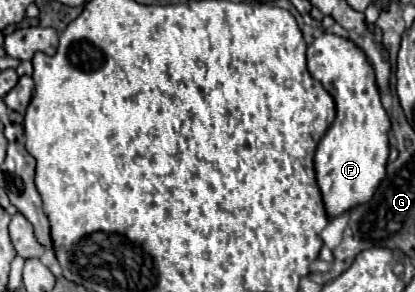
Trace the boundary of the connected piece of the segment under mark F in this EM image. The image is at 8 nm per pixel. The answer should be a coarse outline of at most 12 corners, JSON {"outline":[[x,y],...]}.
{"outline":[[352,41],[306,57],[336,103],[314,155],[328,219],[386,177],[390,117]]}

